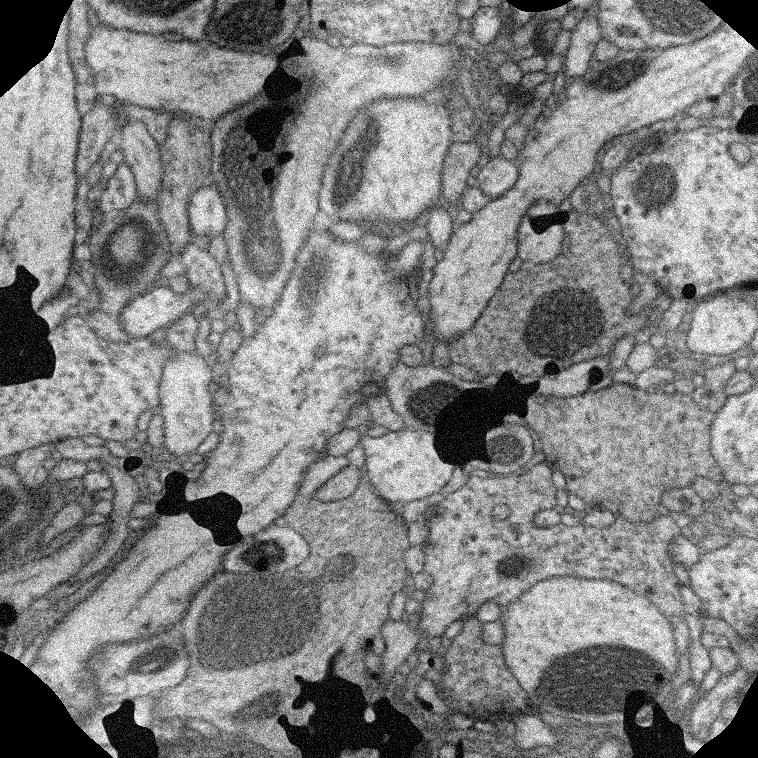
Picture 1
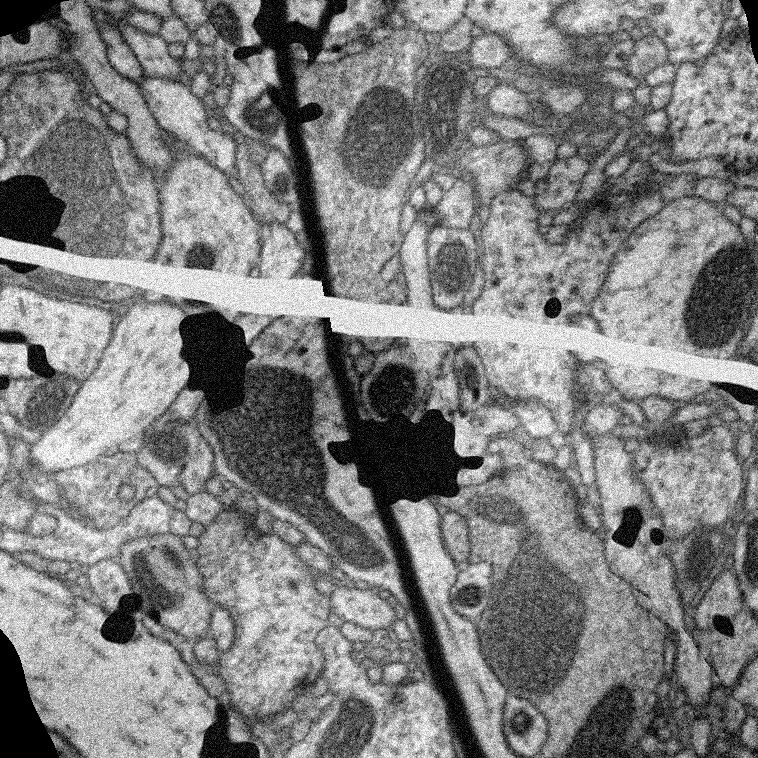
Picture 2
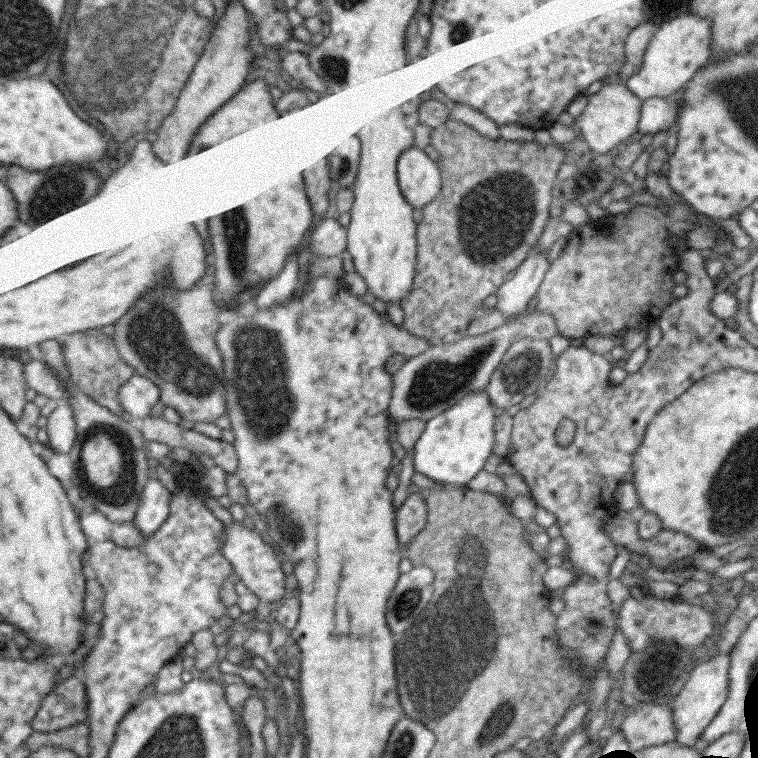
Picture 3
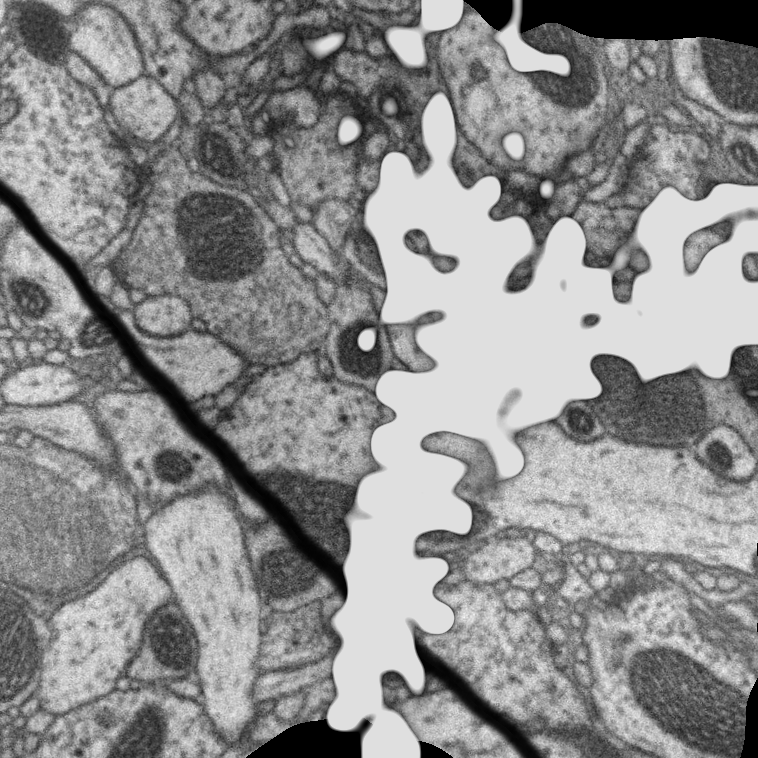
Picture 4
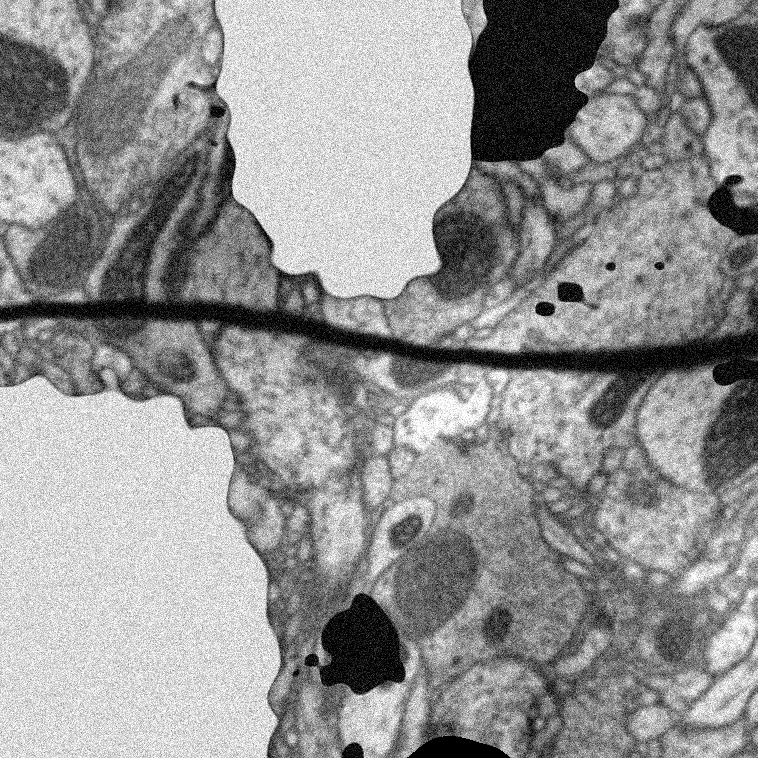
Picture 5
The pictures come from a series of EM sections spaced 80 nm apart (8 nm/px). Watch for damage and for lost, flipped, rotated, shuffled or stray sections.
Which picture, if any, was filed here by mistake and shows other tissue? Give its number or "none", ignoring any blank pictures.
none

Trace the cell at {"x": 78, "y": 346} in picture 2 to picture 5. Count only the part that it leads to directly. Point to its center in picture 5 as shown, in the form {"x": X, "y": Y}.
{"x": 28, "y": 180}

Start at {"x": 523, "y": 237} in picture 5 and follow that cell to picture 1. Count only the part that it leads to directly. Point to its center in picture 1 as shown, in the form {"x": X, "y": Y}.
{"x": 579, "y": 378}

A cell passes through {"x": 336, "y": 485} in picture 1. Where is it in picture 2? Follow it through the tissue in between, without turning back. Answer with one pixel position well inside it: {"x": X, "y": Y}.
{"x": 454, "y": 532}

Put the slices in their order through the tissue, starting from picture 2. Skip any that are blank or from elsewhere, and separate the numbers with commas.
2, 4, 3, 1, 5

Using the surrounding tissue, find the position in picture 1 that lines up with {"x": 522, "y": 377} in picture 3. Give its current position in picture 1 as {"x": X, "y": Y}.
{"x": 499, "y": 455}

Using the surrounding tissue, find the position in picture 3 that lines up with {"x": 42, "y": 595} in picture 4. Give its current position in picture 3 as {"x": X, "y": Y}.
{"x": 60, "y": 65}

